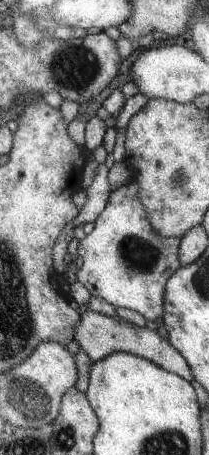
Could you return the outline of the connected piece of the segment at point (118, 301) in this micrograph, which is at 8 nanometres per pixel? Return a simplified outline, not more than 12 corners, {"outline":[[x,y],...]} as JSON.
{"outline":[[130,180],[78,246],[78,280],[152,326],[180,238],[152,230]]}

